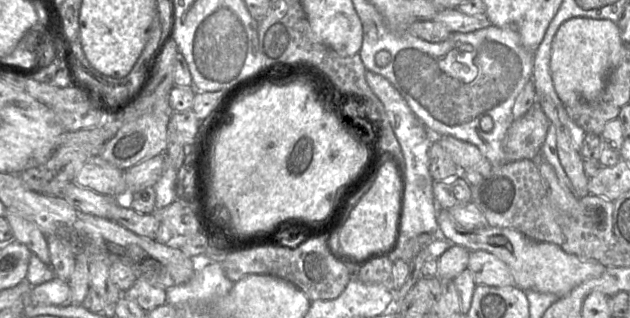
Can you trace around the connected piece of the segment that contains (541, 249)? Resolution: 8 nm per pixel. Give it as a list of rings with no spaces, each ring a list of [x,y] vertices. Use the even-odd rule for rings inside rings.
[[[441,209],[438,212],[438,226],[452,243],[470,251],[487,251],[506,263],[515,285],[523,290],[552,293],[562,297],[584,281],[602,275],[607,269],[599,262],[583,260],[565,252],[557,244],[532,240],[514,229],[487,226],[479,230],[466,230],[453,221],[448,210]]]

